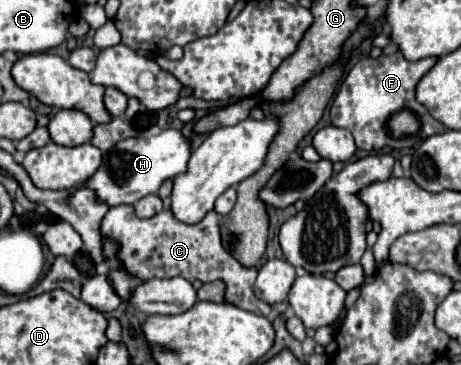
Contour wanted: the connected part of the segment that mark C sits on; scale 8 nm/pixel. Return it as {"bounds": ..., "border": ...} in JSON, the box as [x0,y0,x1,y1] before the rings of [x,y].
{"bounds":[101,206,271,316],"border":[[[113,206],[101,220],[101,236],[119,246],[117,256],[125,270],[135,278],[149,280],[181,276],[187,282],[223,280],[229,288],[229,304],[235,304],[259,316],[271,316],[271,306],[259,300],[253,292],[257,270],[243,268],[221,246],[217,212],[209,212],[199,224],[179,224],[179,220],[175,220],[169,210],[163,210],[157,216],[143,220],[135,216],[133,206]]]}

